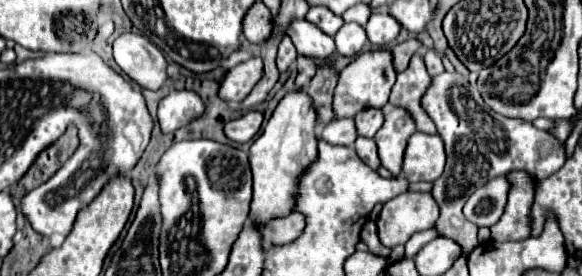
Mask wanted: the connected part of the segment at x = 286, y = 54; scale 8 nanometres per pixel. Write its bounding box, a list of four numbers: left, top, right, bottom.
[276,36,298,72]

